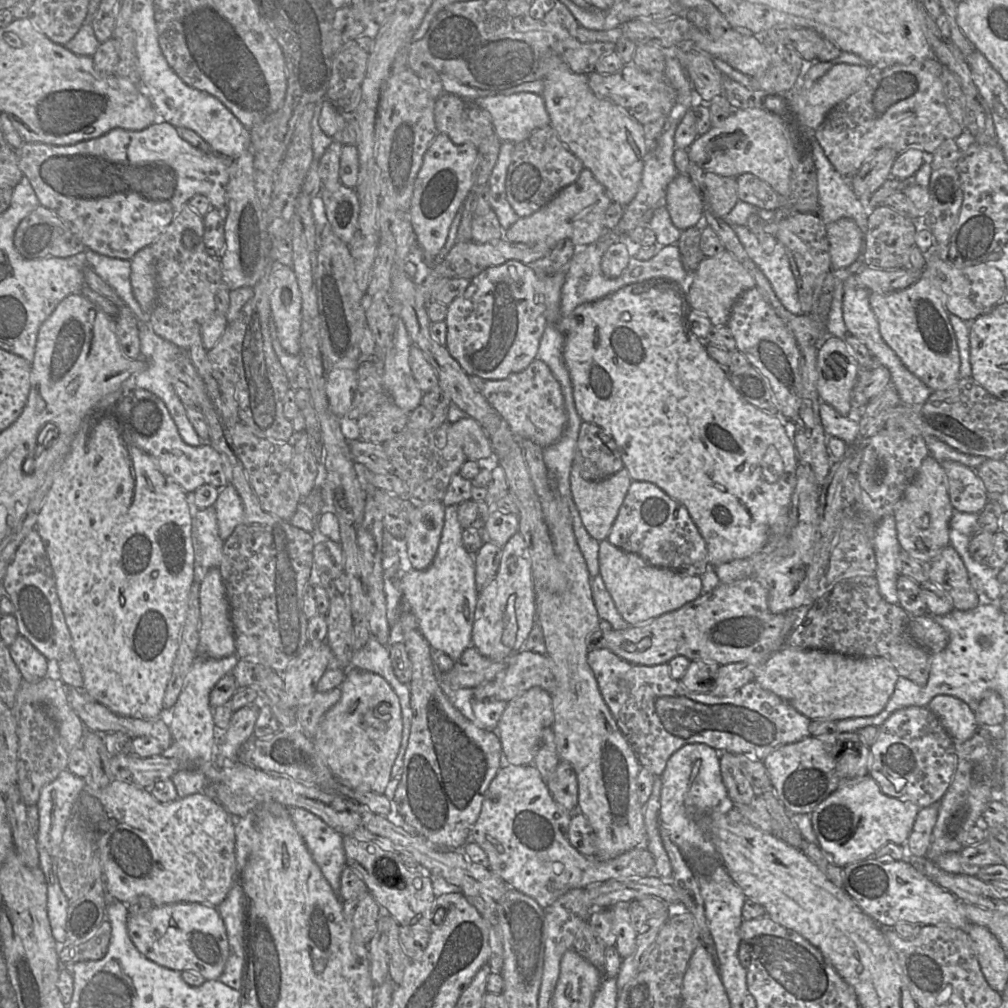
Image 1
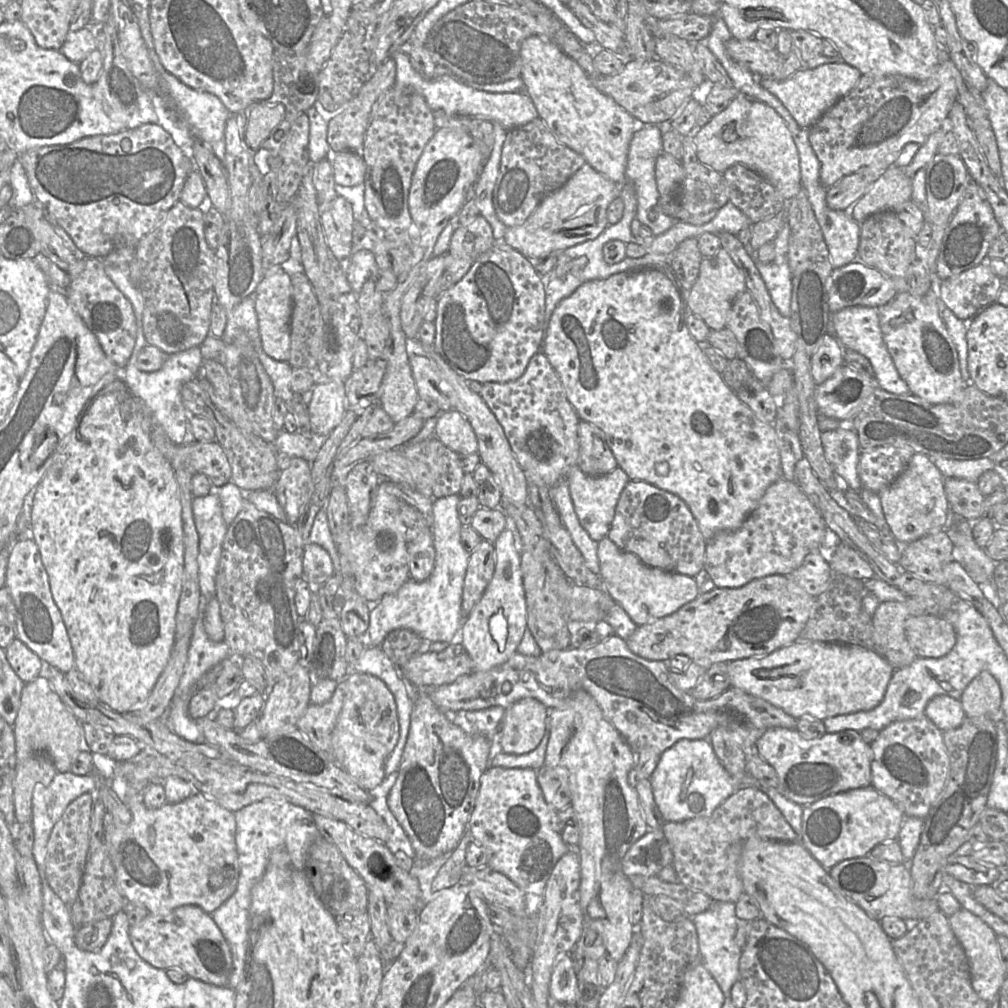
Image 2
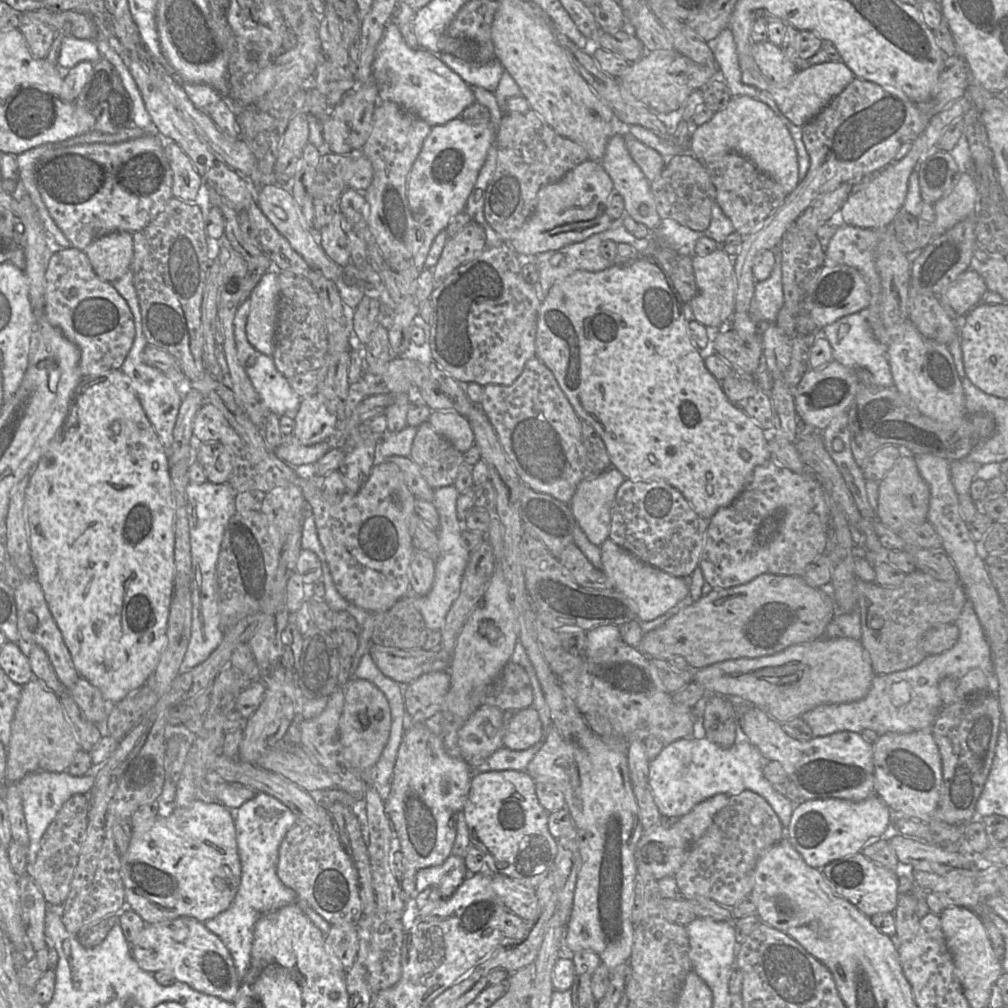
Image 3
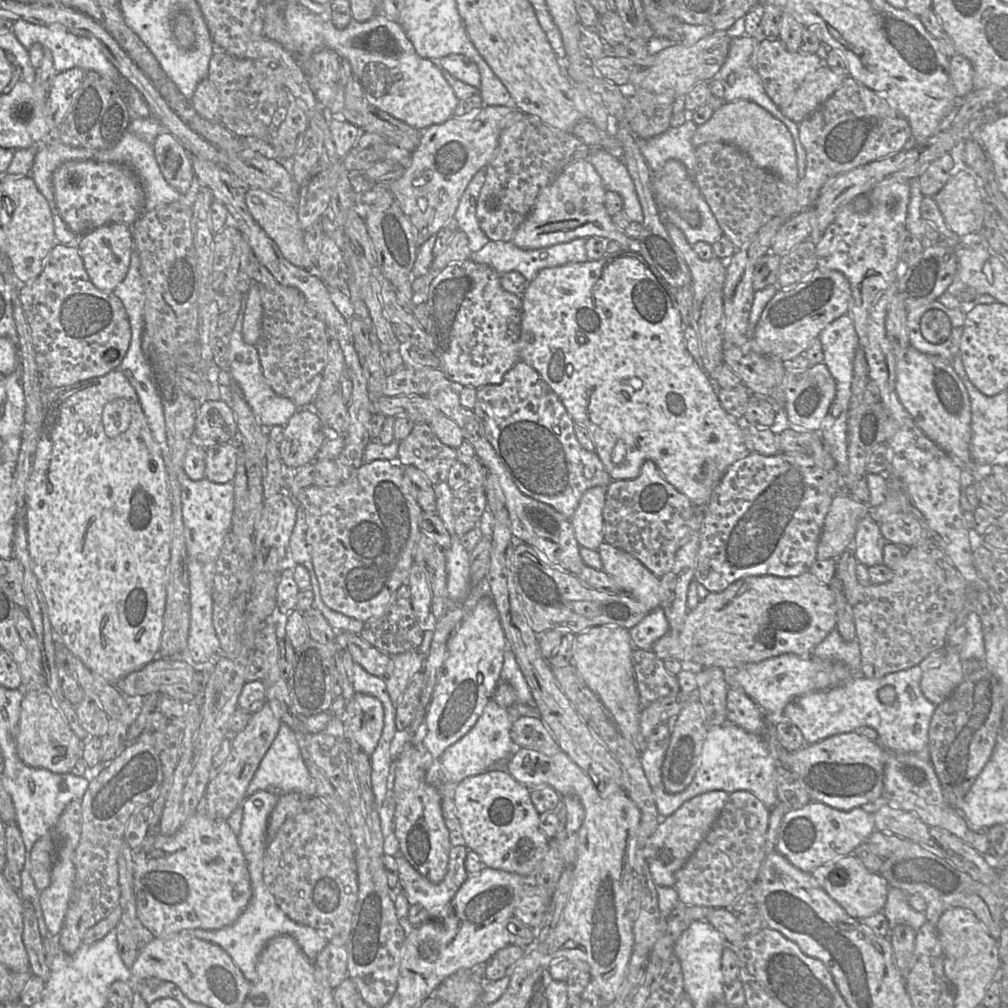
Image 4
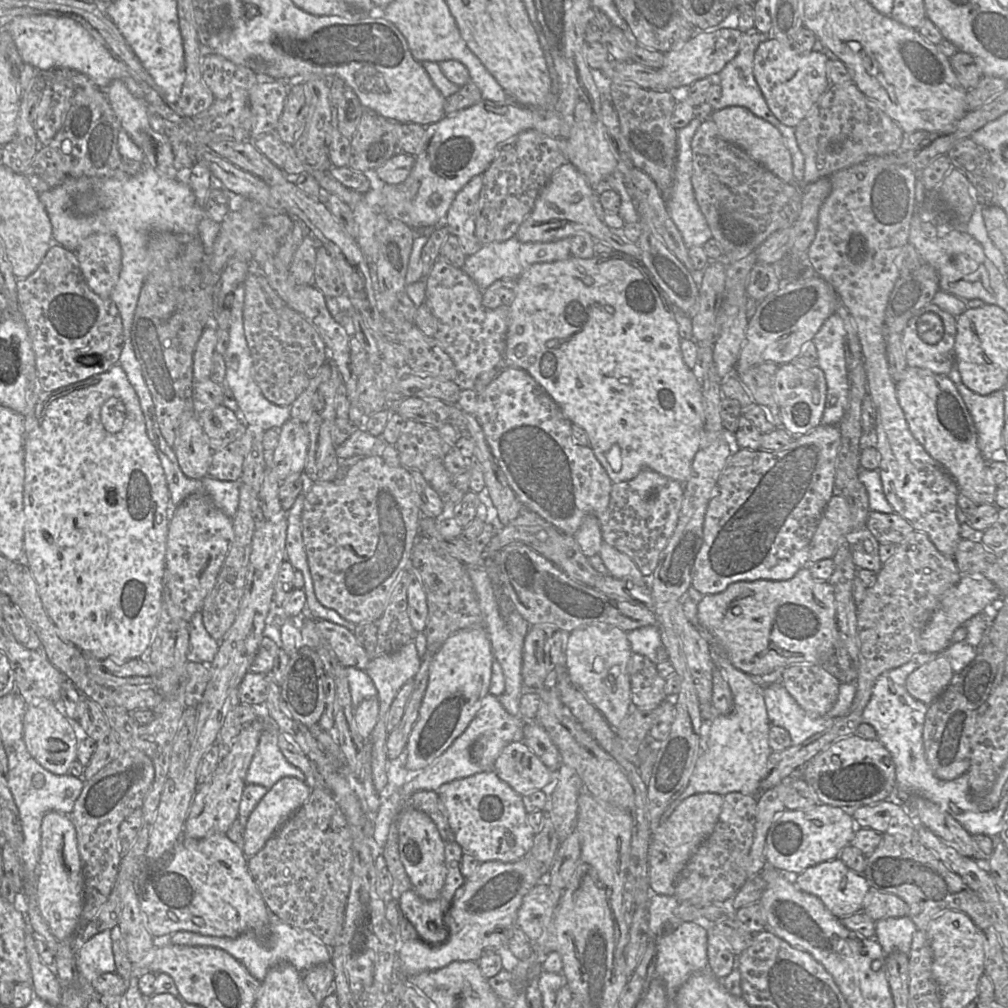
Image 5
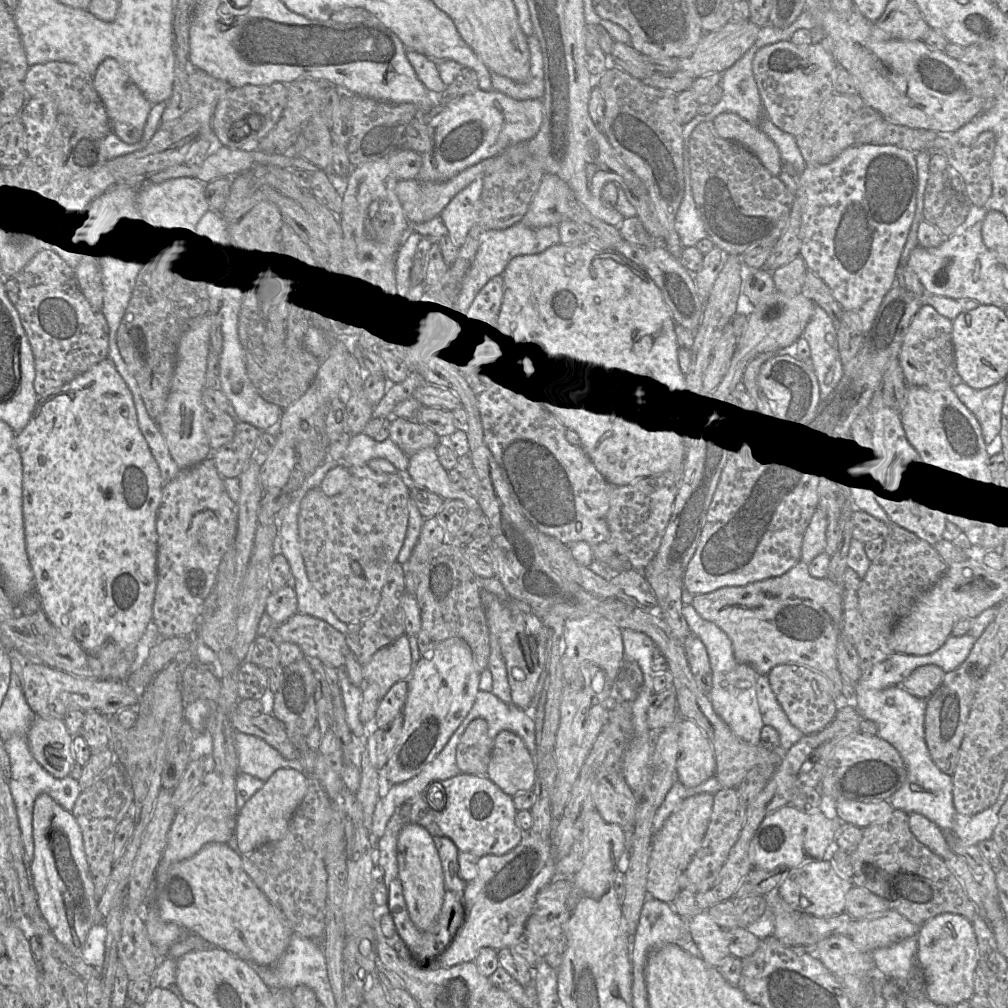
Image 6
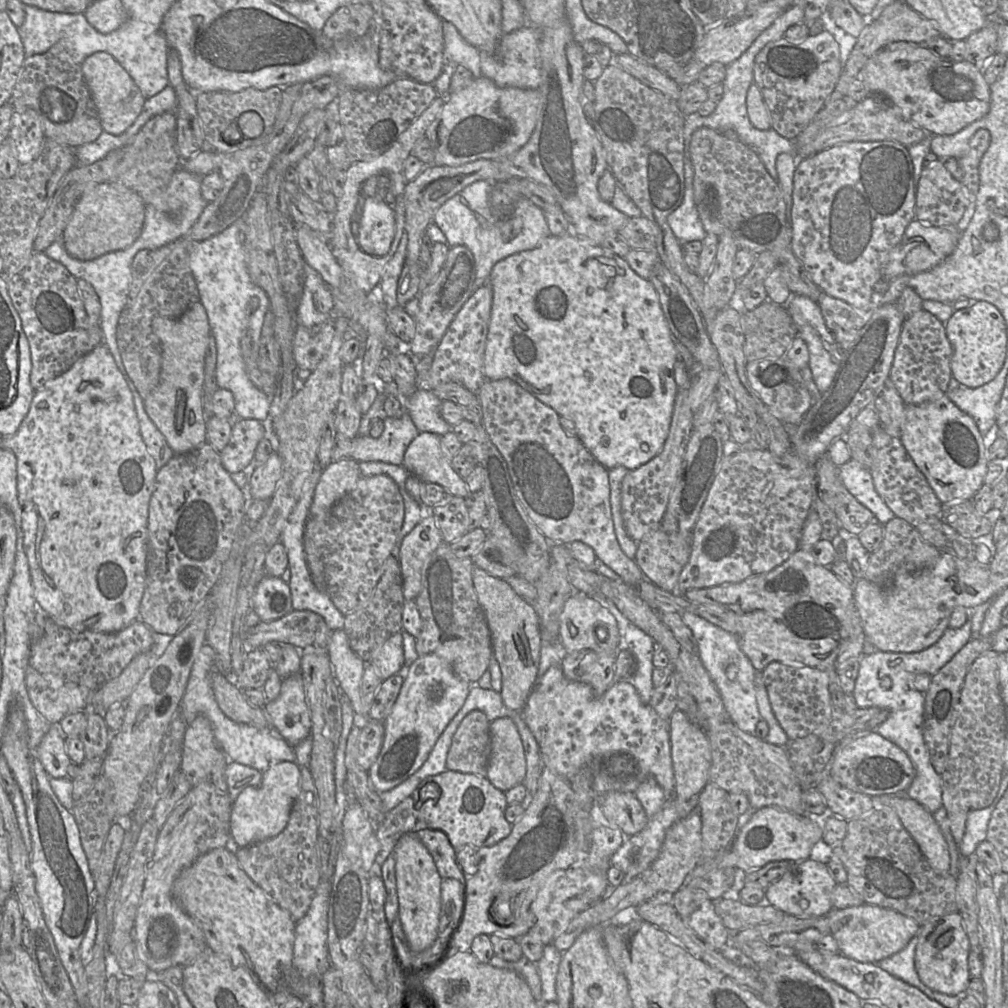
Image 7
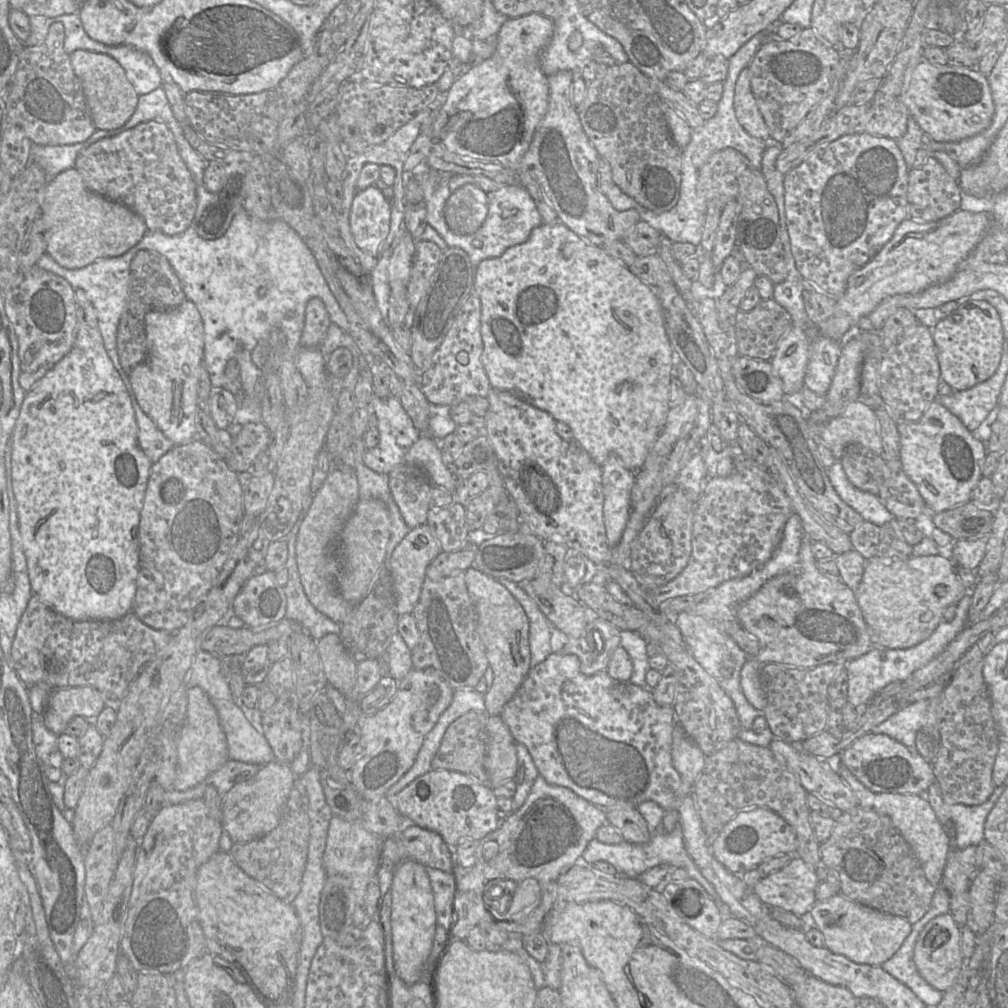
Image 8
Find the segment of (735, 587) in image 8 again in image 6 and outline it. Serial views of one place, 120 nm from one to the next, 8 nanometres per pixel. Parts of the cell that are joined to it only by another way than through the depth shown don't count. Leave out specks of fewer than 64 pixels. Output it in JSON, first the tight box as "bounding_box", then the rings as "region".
{"bounding_box":[682,604,764,744],"region":[[[691,604],[682,606],[687,625],[706,648],[712,670],[712,688],[708,694],[715,712],[730,727],[733,733],[752,744],[761,744],[760,733],[764,726],[757,700],[757,678],[759,674],[749,664],[736,660],[732,641],[715,623],[703,619]]]}

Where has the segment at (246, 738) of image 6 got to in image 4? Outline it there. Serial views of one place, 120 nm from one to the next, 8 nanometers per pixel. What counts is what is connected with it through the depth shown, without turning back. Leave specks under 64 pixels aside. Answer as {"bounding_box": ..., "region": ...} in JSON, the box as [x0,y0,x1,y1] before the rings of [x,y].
{"bounding_box":[245,723,317,797],"region":[[[285,723],[281,724],[275,739],[262,758],[246,789],[245,796],[250,796],[258,790],[267,790],[275,794],[297,792],[304,797],[317,796],[316,783],[303,760],[297,735]]]}

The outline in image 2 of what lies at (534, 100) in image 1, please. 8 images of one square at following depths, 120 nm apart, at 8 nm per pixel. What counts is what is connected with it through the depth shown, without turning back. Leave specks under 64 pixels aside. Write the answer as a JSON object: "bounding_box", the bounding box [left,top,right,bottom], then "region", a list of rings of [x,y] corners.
{"bounding_box":[391,50,539,131],"region":[[[403,50],[394,51],[391,58],[396,64],[394,86],[413,88],[425,98],[432,111],[443,110],[449,115],[483,118],[501,124],[507,131],[539,117],[532,99],[526,93],[488,93],[479,91],[462,82],[460,78],[450,75],[428,80],[423,78],[412,67],[408,54]]]}

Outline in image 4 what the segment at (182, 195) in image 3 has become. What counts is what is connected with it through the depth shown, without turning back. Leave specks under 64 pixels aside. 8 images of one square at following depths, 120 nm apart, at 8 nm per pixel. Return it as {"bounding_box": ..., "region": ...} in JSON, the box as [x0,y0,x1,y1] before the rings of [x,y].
{"bounding_box":[153,129,195,194],"region":[[[165,129],[153,142],[153,149],[164,179],[179,193],[185,194],[195,179],[189,153]]]}

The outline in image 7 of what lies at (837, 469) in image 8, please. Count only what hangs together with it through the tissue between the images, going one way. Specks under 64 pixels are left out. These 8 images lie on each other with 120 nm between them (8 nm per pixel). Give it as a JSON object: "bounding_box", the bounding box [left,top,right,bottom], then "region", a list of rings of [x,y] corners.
{"bounding_box":[837,459,895,525],"region":[[[851,459],[839,466],[837,473],[848,492],[869,509],[879,523],[884,525],[895,517],[876,491],[870,469]]]}

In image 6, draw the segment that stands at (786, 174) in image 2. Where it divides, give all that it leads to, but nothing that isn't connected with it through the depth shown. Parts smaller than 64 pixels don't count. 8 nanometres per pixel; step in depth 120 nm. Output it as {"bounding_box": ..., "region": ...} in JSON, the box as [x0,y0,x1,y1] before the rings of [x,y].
{"bounding_box":[713,112,783,177],"region":[[[731,112],[719,114],[713,122],[720,137],[750,150],[773,176],[779,177],[783,161],[776,144],[769,136]]]}

